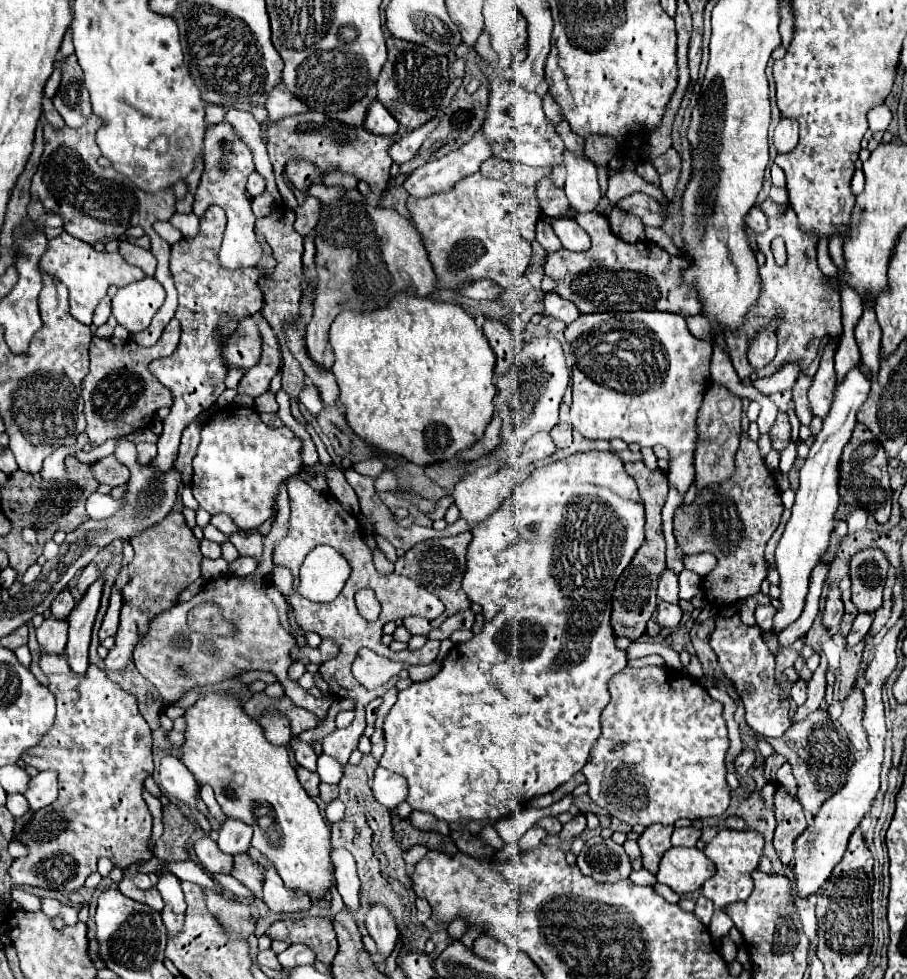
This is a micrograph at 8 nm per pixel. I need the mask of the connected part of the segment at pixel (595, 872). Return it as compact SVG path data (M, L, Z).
M591 837L577 855L577 867L583 875L589 875L597 881L621 881L631 875L631 861L623 845L613 843L611 839Z

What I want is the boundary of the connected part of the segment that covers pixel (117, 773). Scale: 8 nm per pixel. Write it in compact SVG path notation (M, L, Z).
M43 653L39 667L49 679L49 691L55 691L57 717L53 729L41 737L41 743L23 753L23 761L37 769L55 769L59 773L59 797L53 805L35 811L31 821L15 835L17 841L29 847L29 855L15 859L9 873L13 885L33 885L55 891L77 891L85 879L97 871L99 857L109 857L117 867L127 869L135 863L147 863L153 857L153 817L141 797L141 787L147 775L153 773L151 759L151 729L137 709L135 695L123 691L111 681L103 669L89 665L85 675L69 669L63 655Z

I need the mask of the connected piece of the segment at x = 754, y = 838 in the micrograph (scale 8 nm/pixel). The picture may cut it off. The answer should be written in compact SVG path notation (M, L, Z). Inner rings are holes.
M721 829L707 845L703 851L717 867L717 873L705 881L703 885L703 895L709 897L715 903L715 913L713 919L709 923L709 933L711 937L717 941L723 935L729 933L729 929L733 927L733 921L727 917L727 913L723 913L723 907L735 901L745 901L751 891L753 891L753 871L759 865L759 859L763 855L763 835L757 831L733 831L733 829Z

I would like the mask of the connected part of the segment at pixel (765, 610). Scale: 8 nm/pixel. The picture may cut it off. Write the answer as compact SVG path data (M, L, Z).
M757 605L755 607L755 619L757 619L757 625L761 627L761 631L765 631L765 633L773 631L775 613L777 613L777 609L773 605Z

